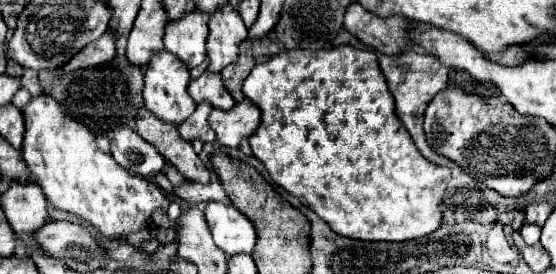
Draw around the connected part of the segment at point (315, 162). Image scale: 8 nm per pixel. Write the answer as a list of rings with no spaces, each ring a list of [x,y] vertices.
[[[341,45],[335,49],[319,49],[317,53],[301,51],[301,49],[285,51],[285,53],[279,53],[277,57],[271,57],[269,61],[265,61],[261,65],[255,65],[243,83],[243,93],[247,99],[251,99],[261,109],[261,125],[249,137],[249,145],[251,145],[253,155],[265,165],[265,169],[269,171],[271,179],[277,185],[281,185],[293,197],[303,199],[335,233],[349,237],[349,239],[361,239],[361,241],[409,241],[409,239],[419,239],[423,235],[429,235],[441,225],[439,203],[445,195],[447,183],[451,179],[451,171],[449,171],[449,167],[439,167],[439,165],[427,161],[415,149],[411,135],[407,133],[407,129],[403,127],[403,123],[395,115],[393,95],[387,89],[387,81],[385,81],[381,69],[377,65],[377,55],[373,51],[357,49],[351,45]]]

